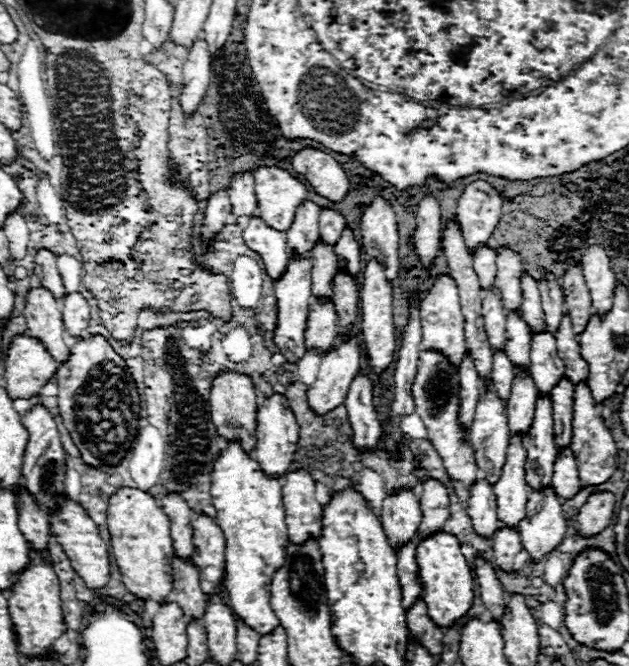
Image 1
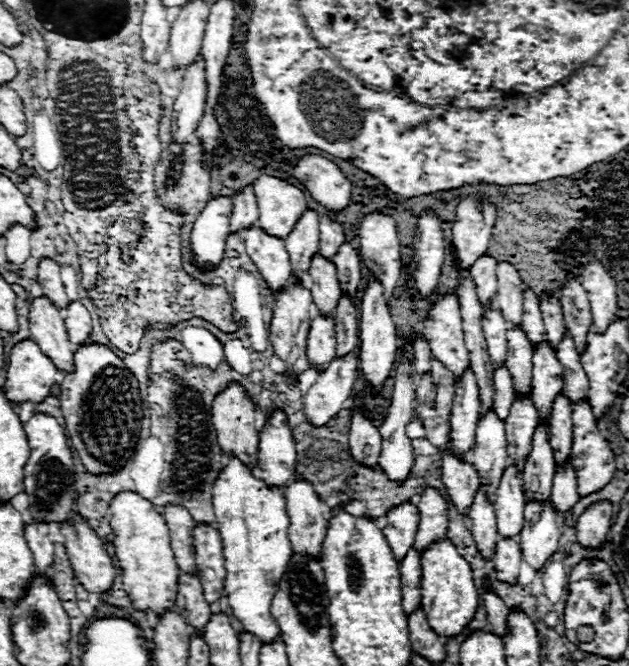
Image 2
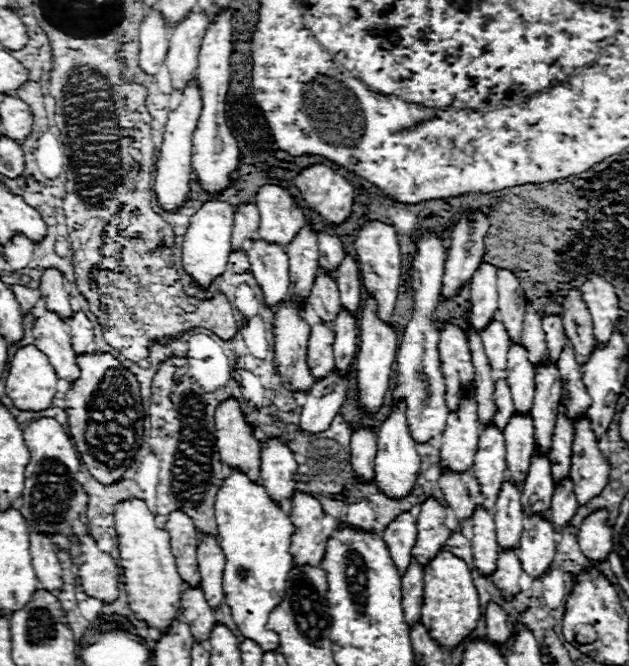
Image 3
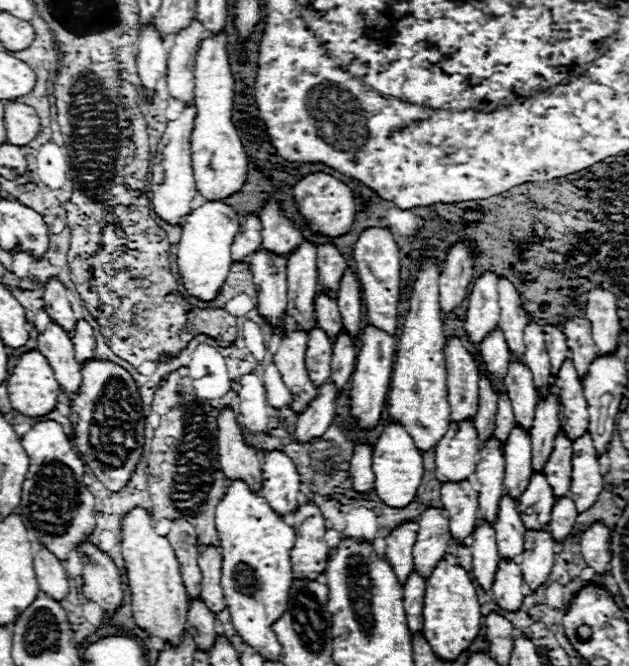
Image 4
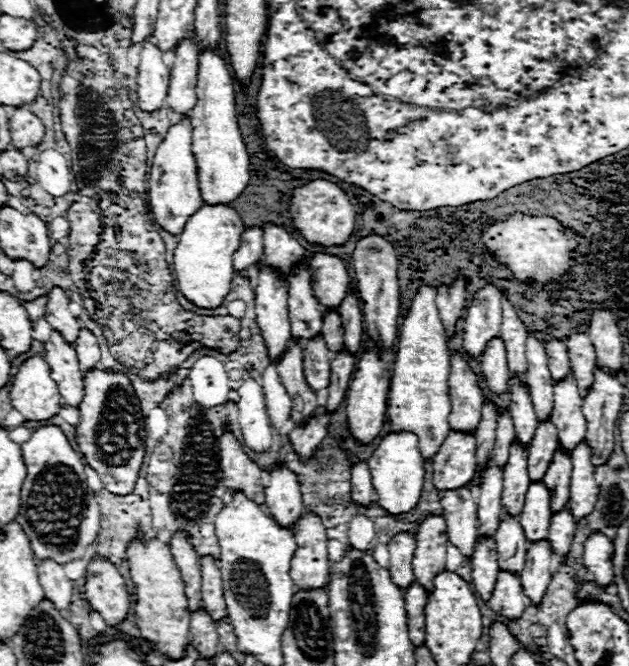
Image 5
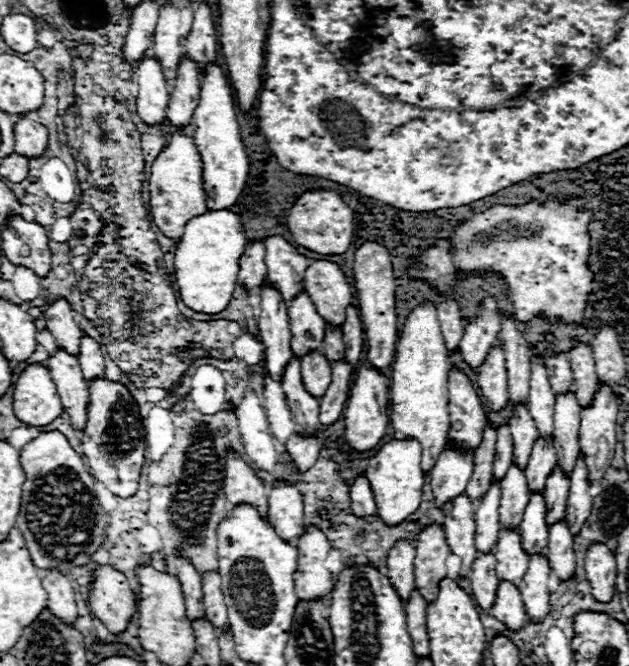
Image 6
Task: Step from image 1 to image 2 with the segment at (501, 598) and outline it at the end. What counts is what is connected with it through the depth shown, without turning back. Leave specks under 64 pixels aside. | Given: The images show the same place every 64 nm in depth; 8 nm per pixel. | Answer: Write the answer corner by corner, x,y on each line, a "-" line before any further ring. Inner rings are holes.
488,590
484,594
484,608
486,608
486,616
488,616
488,630
502,638
508,632
510,610
504,606
504,602
492,590

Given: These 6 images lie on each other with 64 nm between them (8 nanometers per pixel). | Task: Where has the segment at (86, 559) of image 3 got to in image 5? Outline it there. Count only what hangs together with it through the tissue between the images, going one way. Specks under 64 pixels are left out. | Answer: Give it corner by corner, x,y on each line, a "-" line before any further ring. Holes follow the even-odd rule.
90,560
84,594
90,608
96,610
108,626
116,626
126,620
130,610
130,592
124,576
108,560

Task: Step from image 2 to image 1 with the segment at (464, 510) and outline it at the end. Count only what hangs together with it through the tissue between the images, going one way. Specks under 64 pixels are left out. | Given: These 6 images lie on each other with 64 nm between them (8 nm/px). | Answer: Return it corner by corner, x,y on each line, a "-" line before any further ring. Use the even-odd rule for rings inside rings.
422,350
418,374
412,384
416,412
424,420
424,426
428,432
426,438
432,442
432,446
440,454
450,480
452,482
458,480
464,484
464,488
470,490
470,486
478,480
478,466
474,462
474,450
468,446
468,442
462,434
462,428
456,422
456,418
458,418
458,388
460,388
458,370
450,364
450,360
438,352

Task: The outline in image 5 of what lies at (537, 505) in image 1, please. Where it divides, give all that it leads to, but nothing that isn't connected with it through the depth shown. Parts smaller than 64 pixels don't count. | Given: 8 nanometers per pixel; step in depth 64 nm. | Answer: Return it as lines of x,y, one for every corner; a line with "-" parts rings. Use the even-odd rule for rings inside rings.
548,540
528,544
526,552
526,568
520,574
520,584
524,586
524,594
532,604
540,604
548,582
550,582
550,564
552,564
552,548

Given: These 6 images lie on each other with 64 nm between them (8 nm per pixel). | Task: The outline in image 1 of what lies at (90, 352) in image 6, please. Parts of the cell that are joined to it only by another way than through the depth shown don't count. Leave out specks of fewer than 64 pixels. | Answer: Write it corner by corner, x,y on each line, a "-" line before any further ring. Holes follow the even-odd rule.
66,294
62,300
62,318
64,326
70,332
72,338
82,338
84,330
90,324
90,308
88,302
82,298
82,294

